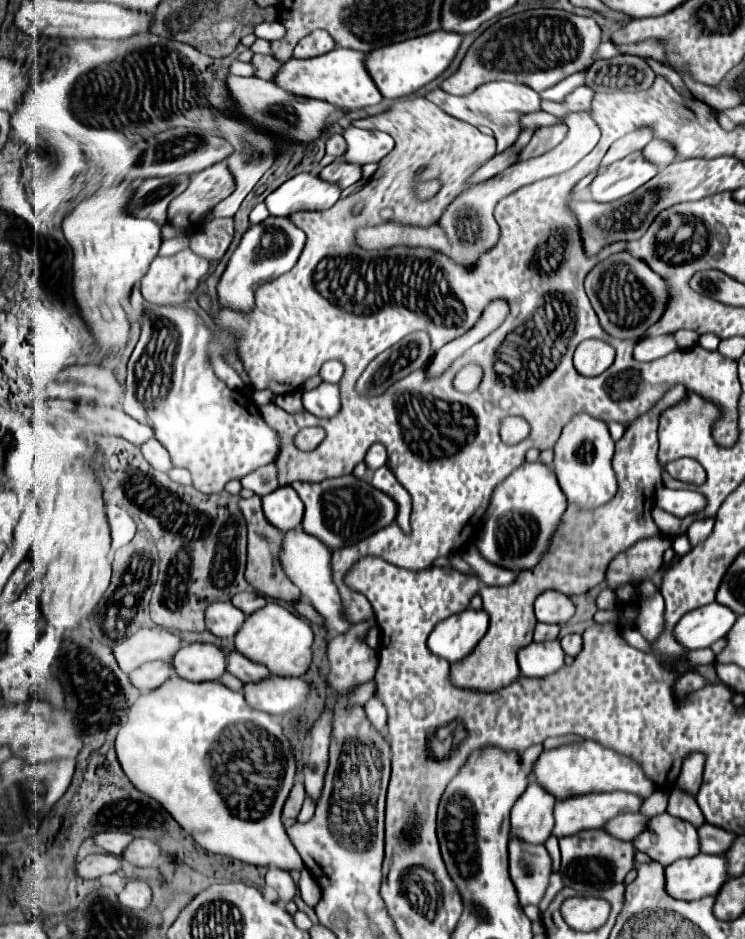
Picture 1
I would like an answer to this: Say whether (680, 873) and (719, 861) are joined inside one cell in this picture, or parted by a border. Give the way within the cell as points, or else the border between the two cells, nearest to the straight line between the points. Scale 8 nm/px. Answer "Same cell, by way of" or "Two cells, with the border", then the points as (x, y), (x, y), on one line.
Same cell, by way of (691, 878)

